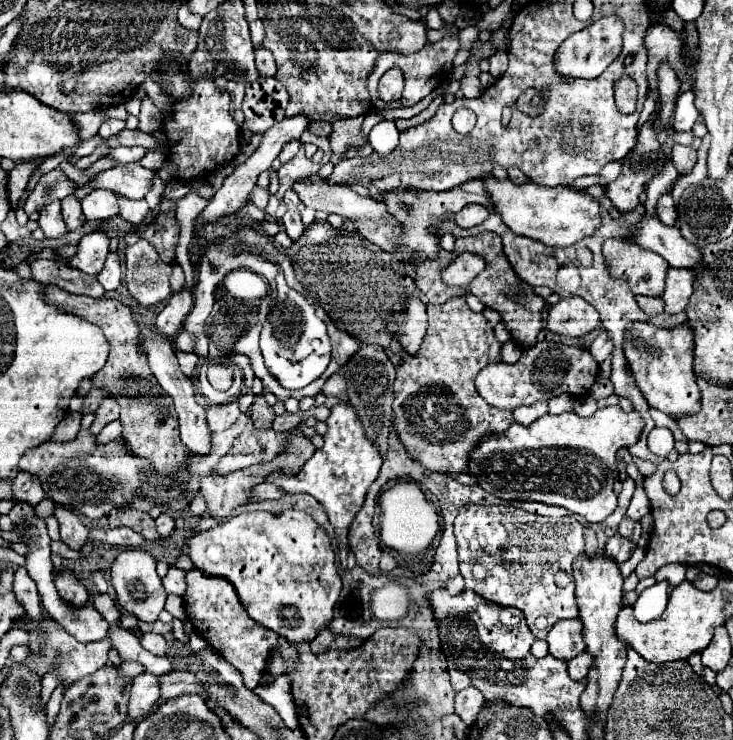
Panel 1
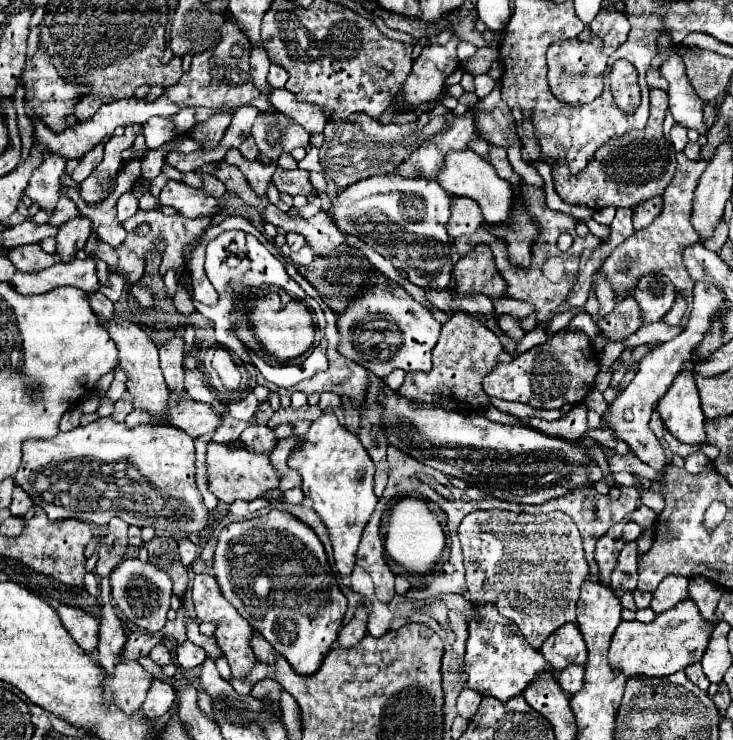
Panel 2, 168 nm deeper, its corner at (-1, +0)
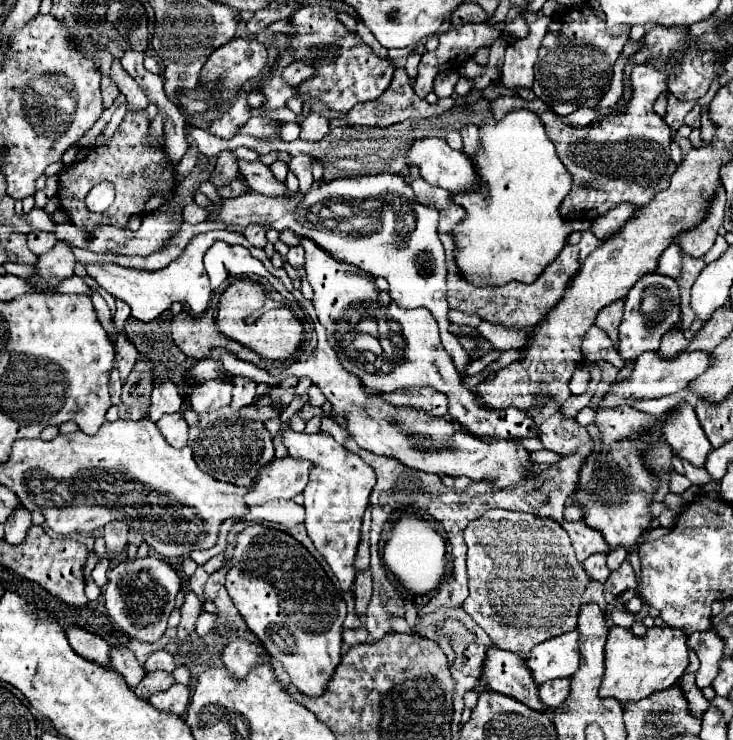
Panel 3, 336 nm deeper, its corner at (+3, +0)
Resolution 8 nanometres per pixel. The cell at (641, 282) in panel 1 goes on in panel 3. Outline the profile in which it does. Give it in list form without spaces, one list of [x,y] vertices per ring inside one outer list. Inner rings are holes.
[[[650,273],[636,283],[624,299],[624,315],[618,329],[618,355],[626,365],[634,363],[644,351],[658,351],[664,331],[680,327],[680,291],[672,277]]]

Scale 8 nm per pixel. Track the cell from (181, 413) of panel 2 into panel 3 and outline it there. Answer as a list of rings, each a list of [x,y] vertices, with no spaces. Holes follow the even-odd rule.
[[[180,413],[164,415],[158,421],[158,429],[164,435],[164,439],[168,441],[168,445],[172,445],[176,449],[182,449],[188,443],[188,425]]]

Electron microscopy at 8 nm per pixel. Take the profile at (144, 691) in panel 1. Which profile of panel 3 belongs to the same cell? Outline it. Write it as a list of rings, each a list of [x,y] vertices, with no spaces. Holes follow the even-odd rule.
[[[176,685],[170,687],[168,691],[162,691],[158,695],[152,695],[152,699],[148,699],[158,711],[166,711],[166,713],[174,713],[174,715],[184,715],[188,703],[190,703],[190,689],[186,685]]]

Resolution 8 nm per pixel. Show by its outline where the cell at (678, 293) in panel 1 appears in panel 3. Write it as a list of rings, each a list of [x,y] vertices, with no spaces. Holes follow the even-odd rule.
[[[672,329],[672,331],[668,331],[668,333],[664,335],[658,353],[660,353],[660,357],[670,359],[670,357],[682,353],[686,347],[688,347],[688,339],[684,337],[682,329]]]

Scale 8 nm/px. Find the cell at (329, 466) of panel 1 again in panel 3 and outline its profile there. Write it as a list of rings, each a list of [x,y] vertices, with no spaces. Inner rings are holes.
[[[284,431],[282,443],[288,449],[290,457],[308,459],[314,463],[310,471],[310,481],[304,489],[304,509],[306,509],[306,531],[312,539],[316,551],[326,559],[330,569],[340,581],[340,587],[348,591],[354,583],[354,557],[360,543],[362,517],[368,507],[368,497],[376,483],[372,467],[368,467],[358,455],[350,453],[346,447],[336,443],[326,433],[296,433]]]

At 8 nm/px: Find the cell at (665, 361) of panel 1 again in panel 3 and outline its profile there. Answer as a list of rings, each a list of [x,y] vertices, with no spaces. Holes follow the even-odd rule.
[[[684,403],[674,409],[662,423],[660,431],[680,459],[692,463],[694,467],[706,465],[706,457],[712,451],[712,445],[708,443],[708,437],[704,435],[692,405]]]

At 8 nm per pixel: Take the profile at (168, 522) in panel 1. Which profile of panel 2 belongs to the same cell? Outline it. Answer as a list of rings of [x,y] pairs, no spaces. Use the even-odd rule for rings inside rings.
[[[178,539],[178,551],[186,567],[198,557],[198,545],[194,545],[190,539]]]

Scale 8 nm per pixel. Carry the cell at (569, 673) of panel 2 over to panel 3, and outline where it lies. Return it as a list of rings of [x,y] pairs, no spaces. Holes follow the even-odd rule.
[[[556,679],[556,681],[548,681],[544,683],[540,689],[538,689],[538,695],[540,695],[540,701],[550,709],[554,711],[560,703],[564,703],[564,699],[568,697],[568,691],[570,691],[570,681],[568,679]]]

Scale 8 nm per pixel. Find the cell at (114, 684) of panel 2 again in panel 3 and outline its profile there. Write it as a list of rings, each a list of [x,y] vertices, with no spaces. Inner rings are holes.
[[[154,671],[154,673],[148,673],[144,677],[144,681],[136,687],[136,695],[142,697],[142,699],[150,699],[152,695],[160,693],[160,691],[166,691],[168,687],[172,687],[176,681],[174,681],[174,675],[172,673],[166,673],[166,671]]]

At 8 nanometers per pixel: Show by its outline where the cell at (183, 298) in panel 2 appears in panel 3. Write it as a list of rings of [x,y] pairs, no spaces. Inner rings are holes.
[[[186,311],[178,313],[172,319],[172,339],[186,357],[192,357],[196,361],[206,359],[216,347],[226,347],[228,353],[234,353],[242,361],[250,361],[264,369],[272,367],[272,361],[256,355],[252,349],[236,343],[234,339],[220,335],[210,313],[200,319],[188,315]]]

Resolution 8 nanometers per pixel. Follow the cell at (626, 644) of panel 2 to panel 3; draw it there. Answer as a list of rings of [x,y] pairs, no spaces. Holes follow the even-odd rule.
[[[612,627],[606,639],[606,673],[600,687],[600,697],[616,699],[620,707],[636,703],[656,691],[668,689],[688,667],[686,635],[672,627],[652,627],[644,637],[632,635],[622,627]]]

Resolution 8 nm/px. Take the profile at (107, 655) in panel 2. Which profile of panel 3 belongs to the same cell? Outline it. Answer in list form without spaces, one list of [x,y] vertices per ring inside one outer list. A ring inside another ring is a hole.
[[[128,647],[112,649],[112,669],[120,673],[130,687],[136,687],[144,679],[144,673],[146,673]]]

